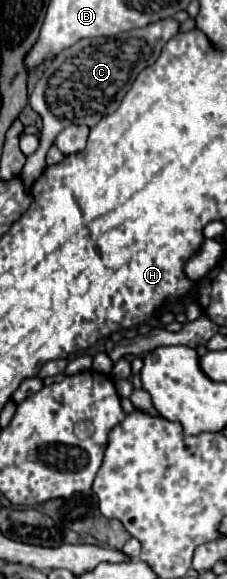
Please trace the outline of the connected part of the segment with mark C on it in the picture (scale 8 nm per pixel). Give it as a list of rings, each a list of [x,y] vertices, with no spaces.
[[[161,19],[143,29],[131,29],[115,37],[81,39],[69,49],[63,49],[47,65],[43,77],[37,81],[33,93],[29,95],[29,105],[41,115],[43,127],[39,149],[27,157],[27,163],[21,171],[25,189],[31,189],[35,179],[43,173],[45,153],[53,145],[57,133],[61,133],[69,125],[93,127],[97,125],[97,121],[101,121],[101,117],[113,113],[121,105],[125,93],[131,89],[141,69],[157,61],[165,41],[169,41],[169,37],[173,37],[177,31],[179,23],[175,19]]]

